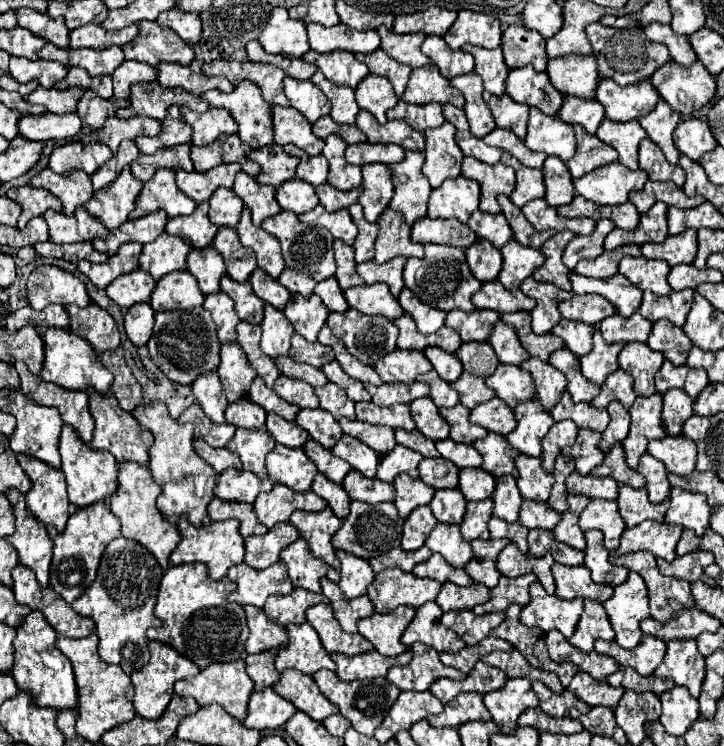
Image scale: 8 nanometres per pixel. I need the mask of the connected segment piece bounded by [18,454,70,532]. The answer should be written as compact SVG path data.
M20 454L18 462L32 480L32 488L26 494L28 510L40 518L40 522L52 524L58 532L62 532L66 528L66 520L70 518L64 474L58 468L26 454Z

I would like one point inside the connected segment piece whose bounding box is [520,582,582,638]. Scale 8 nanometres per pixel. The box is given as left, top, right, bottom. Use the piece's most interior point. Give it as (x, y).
(547, 612)

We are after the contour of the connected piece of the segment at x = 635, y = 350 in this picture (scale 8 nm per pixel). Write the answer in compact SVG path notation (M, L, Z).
M626 342L620 352L620 368L634 376L634 390L638 396L652 396L654 374L664 362L664 354L648 348L646 342Z

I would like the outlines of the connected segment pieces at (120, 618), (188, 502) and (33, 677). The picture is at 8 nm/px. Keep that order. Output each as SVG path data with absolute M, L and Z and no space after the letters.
M120 536L106 546L96 580L72 602L72 608L80 616L90 616L96 622L96 634L100 638L98 652L102 660L122 666L126 674L132 674L150 660L146 630L150 626L160 626L160 620L154 616L154 604L162 574L164 570L148 548Z
M150 402L140 404L134 408L132 416L154 434L154 444L148 450L150 454L150 470L154 474L154 480L162 486L162 494L158 498L158 508L168 520L176 520L178 516L186 514L188 520L194 526L200 526L206 518L206 506L214 498L214 486L218 480L218 474L210 464L204 464L200 456L192 448L192 436L194 436L194 424L178 424L168 414L166 404L162 402Z
M34 610L30 612L24 622L16 628L18 636L14 640L14 668L12 676L20 690L26 690L34 696L34 704L38 706L52 706L58 710L74 708L76 698L76 684L74 684L74 672L70 666L70 660L58 652L54 646L56 632L46 622L42 612Z

